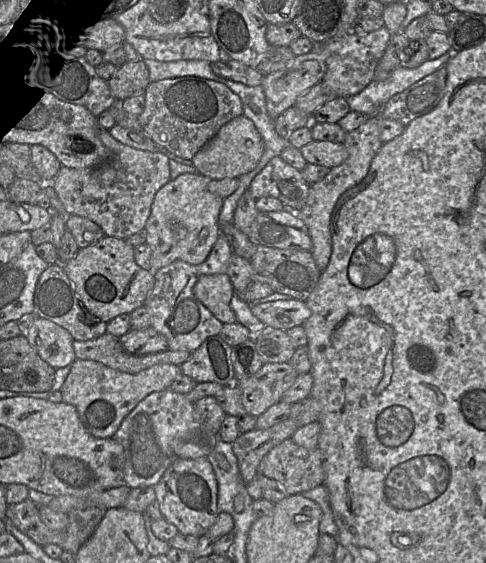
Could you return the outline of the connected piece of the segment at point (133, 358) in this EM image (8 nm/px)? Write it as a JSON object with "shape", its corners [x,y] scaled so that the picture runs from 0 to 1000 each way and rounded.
{"shape":[[[222,590],[185,604],[152,602],[148,613],[158,638],[193,639],[270,664],[321,647],[348,645],[372,650],[393,631],[393,625],[383,622],[350,620],[300,631],[274,631],[255,622],[245,599]]]}

